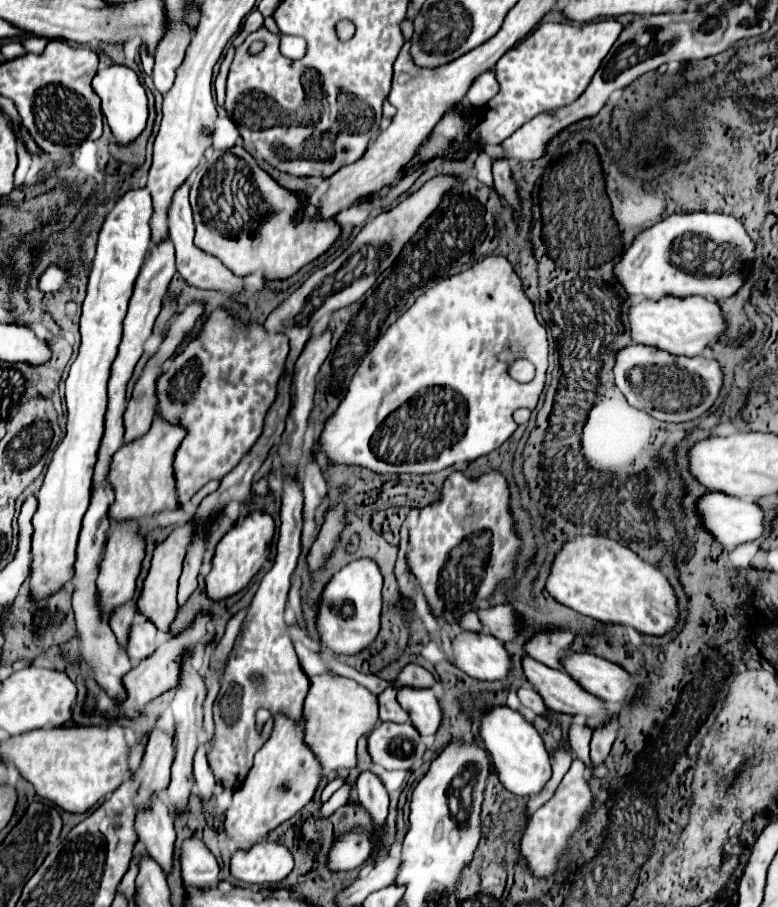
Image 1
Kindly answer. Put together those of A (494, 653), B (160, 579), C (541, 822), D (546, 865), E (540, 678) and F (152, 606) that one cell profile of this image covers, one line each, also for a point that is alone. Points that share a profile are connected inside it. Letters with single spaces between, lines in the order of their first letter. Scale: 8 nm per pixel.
A
B F
C D
E

